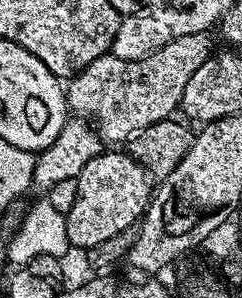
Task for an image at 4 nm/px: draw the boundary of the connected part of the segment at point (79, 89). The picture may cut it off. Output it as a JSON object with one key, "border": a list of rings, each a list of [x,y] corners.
{"border":[[[203,31],[177,37],[143,60],[119,60],[112,53],[97,57],[66,84],[68,112],[90,121],[104,144],[126,144],[137,131],[170,119],[180,110],[189,77],[213,55],[209,36]]]}

